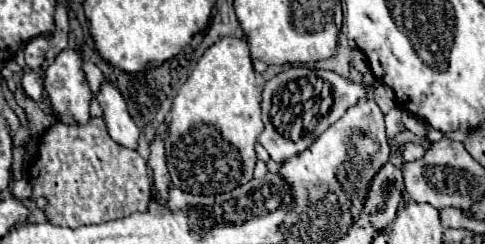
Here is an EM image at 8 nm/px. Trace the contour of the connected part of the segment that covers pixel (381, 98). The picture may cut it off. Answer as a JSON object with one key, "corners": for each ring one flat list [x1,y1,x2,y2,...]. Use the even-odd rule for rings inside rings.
{"corners":[[381,84,373,94,375,94,375,102,381,106,381,110,383,110,385,114,395,106,395,94,393,94,391,88,387,88,385,84]]}

